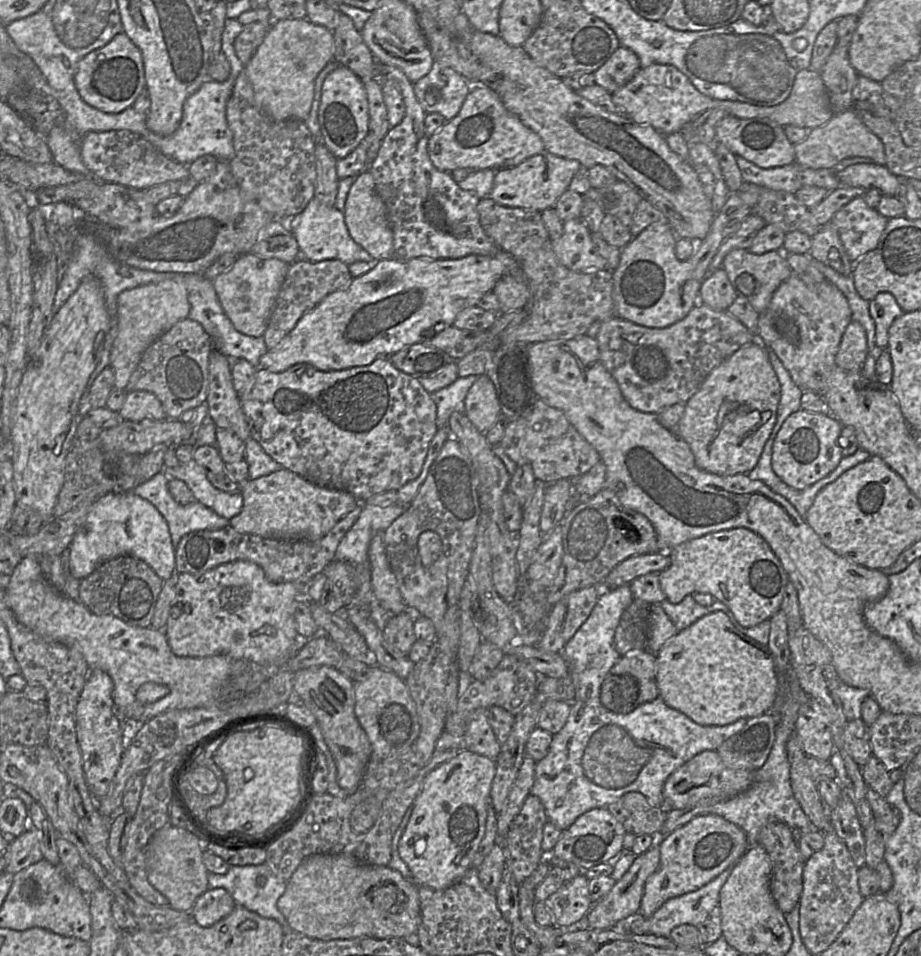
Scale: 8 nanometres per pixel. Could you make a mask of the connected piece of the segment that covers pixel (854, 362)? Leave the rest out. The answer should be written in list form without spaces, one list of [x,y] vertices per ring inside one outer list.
[[[851,320],[843,334],[835,364],[847,372],[859,373],[867,356],[868,347],[865,329],[859,322]]]

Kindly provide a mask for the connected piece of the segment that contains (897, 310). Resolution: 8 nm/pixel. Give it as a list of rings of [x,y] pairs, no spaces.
[[[882,292],[869,302],[869,313],[875,322],[877,348],[888,349],[889,329],[904,312],[891,293]]]

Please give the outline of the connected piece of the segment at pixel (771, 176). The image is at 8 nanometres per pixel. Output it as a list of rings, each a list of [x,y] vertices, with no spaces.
[[[736,156],[736,162],[744,182],[775,191],[795,194],[804,186],[816,186],[830,192],[841,186],[836,169],[811,169],[797,163],[764,169],[741,156]]]

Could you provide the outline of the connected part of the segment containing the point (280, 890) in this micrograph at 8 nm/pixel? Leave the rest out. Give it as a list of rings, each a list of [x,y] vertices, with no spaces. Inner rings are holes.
[[[265,862],[259,865],[231,865],[225,874],[209,872],[208,887],[209,889],[226,889],[231,894],[237,905],[242,905],[246,909],[255,912],[264,918],[276,920],[282,926],[284,934],[296,932],[290,927],[286,918],[277,907],[277,901],[285,892],[287,882],[273,874]],[[258,877],[266,878],[264,885],[261,886],[257,883]]]

